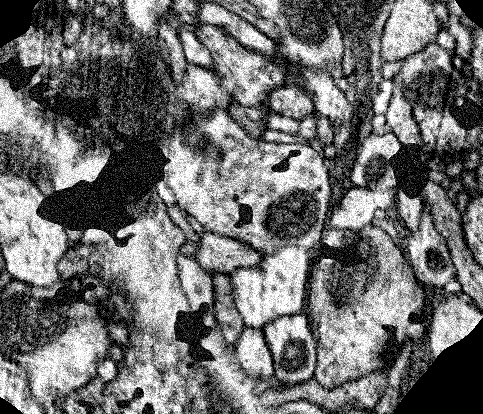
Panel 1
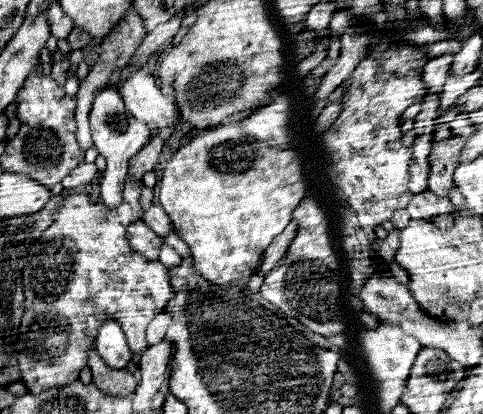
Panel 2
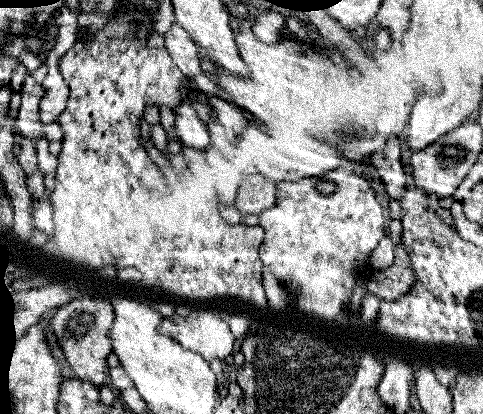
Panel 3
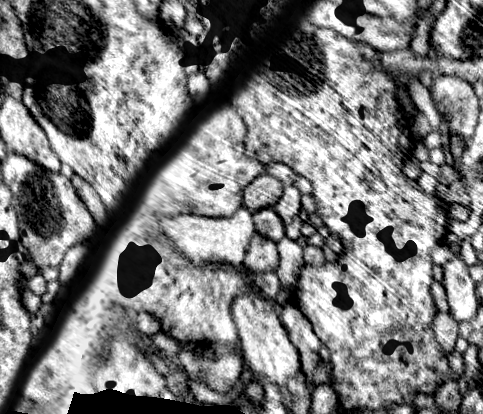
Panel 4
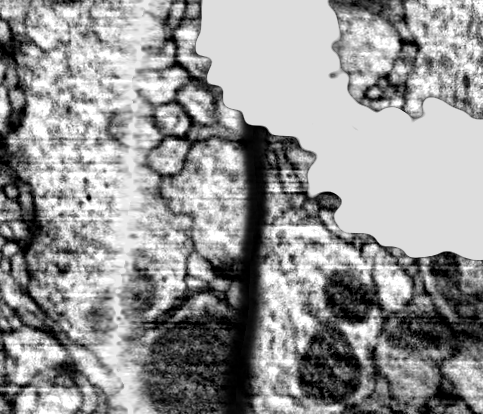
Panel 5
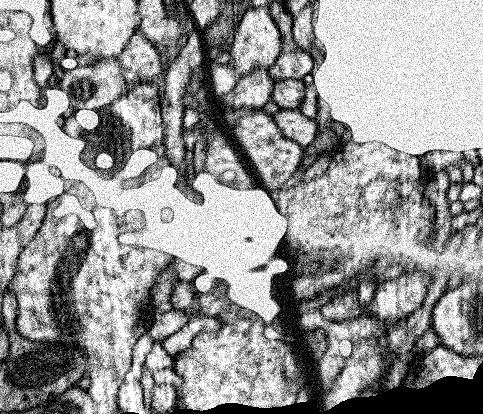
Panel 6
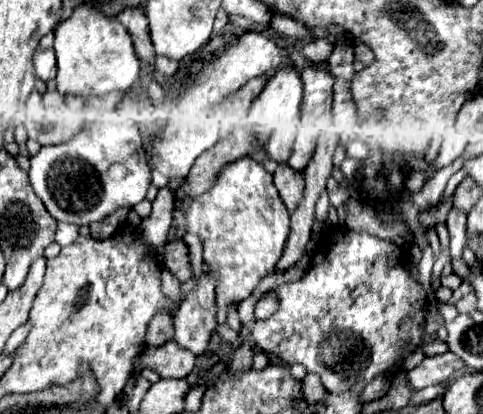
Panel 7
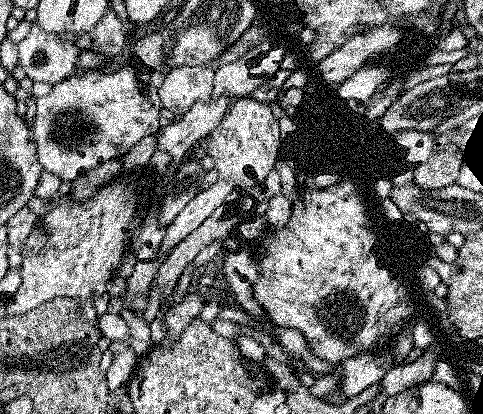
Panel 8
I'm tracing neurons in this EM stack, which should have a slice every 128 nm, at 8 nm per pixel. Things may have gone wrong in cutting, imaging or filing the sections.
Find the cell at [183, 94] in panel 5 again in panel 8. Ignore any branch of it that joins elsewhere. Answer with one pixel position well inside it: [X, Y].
[205, 115]

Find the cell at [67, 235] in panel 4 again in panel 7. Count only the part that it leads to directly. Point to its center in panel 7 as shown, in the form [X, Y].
[21, 225]

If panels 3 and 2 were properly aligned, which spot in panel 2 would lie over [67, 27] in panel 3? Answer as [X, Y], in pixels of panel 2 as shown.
[444, 7]

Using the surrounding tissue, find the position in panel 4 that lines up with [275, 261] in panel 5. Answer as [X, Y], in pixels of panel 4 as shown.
[136, 155]

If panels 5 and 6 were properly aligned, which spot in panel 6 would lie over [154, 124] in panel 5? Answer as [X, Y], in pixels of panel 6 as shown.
[301, 100]

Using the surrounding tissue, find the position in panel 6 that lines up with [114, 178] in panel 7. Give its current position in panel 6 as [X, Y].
[143, 131]

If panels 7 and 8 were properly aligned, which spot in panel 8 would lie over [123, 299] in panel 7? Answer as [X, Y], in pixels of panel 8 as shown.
[92, 247]

